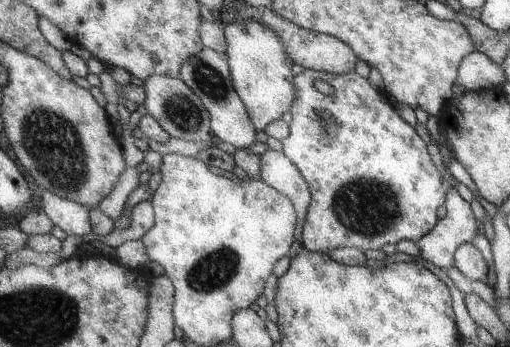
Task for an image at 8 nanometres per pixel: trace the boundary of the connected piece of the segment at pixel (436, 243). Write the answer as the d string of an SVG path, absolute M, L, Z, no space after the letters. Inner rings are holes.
M457 184L446 188L447 196L443 204L446 216L436 222L430 233L416 241L416 246L420 246L420 257L444 270L453 266L456 248L461 243L470 243L478 226L470 204L460 198L456 188Z

